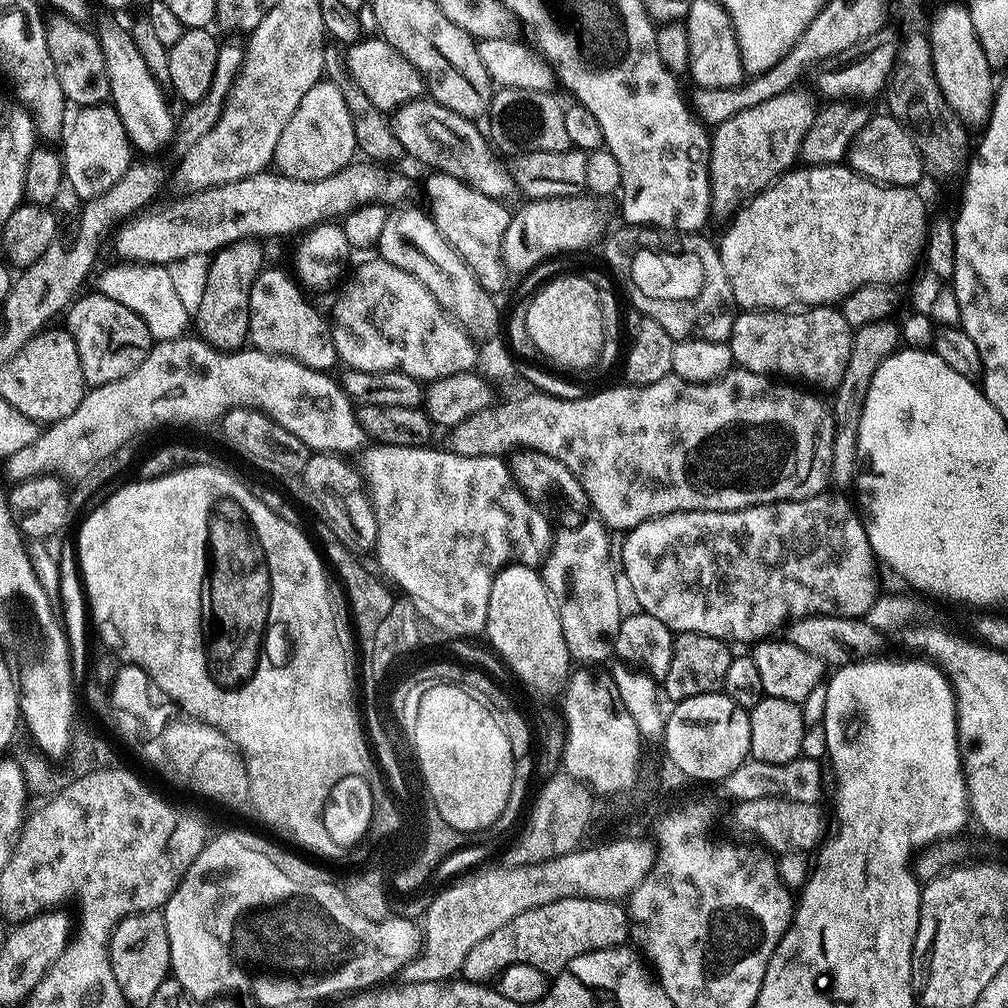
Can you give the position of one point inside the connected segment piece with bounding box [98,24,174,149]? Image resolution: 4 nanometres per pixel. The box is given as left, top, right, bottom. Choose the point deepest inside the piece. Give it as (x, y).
(135, 96)

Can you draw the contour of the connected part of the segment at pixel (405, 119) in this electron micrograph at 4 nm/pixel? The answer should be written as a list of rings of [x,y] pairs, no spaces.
[[[421,98],[411,100],[396,109],[391,121],[394,134],[398,142],[402,142],[405,153],[409,157],[413,156],[418,163],[425,164],[428,170],[450,174],[464,184],[469,184],[474,190],[499,201],[503,201],[508,188],[513,187],[511,171],[507,167],[503,168],[498,161],[492,160],[489,137],[484,137],[472,125],[475,123],[471,119],[451,112],[431,98]]]

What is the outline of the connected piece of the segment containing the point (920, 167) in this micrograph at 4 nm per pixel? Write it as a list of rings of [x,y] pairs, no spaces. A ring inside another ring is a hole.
[[[887,114],[869,115],[864,120],[859,132],[852,137],[848,146],[846,164],[861,176],[866,176],[878,184],[897,188],[919,185],[919,180],[926,176],[924,159],[920,157],[920,152],[912,140],[911,134]]]

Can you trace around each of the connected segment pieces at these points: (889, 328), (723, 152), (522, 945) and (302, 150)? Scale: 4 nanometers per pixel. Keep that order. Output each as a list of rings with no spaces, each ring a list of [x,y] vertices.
[[[895,319],[875,320],[870,322],[872,328],[868,325],[855,329],[852,334],[852,349],[850,350],[850,362],[846,362],[846,374],[842,374],[842,382],[834,389],[836,401],[831,401],[830,411],[832,421],[834,422],[834,442],[832,443],[832,467],[830,469],[830,480],[837,489],[844,490],[844,487],[851,485],[855,481],[858,473],[861,471],[860,455],[858,454],[858,426],[862,426],[862,410],[866,406],[866,394],[870,390],[870,382],[874,378],[874,374],[878,370],[878,366],[882,366],[882,362],[886,362],[886,358],[890,358],[898,351],[902,344],[900,334],[900,324]]]
[[[796,91],[783,92],[778,98],[766,98],[766,102],[734,114],[714,128],[708,153],[713,217],[731,217],[741,205],[779,180],[797,163],[800,143],[807,138],[812,123],[817,123],[818,109],[806,93]]]
[[[566,898],[550,902],[518,914],[518,918],[506,922],[506,926],[498,926],[494,934],[486,934],[486,938],[466,954],[462,976],[470,984],[487,985],[518,963],[534,966],[547,974],[560,974],[574,958],[623,945],[627,941],[624,939],[628,936],[628,928],[630,932],[629,913],[623,903],[615,900]]]
[[[319,82],[307,91],[302,102],[298,103],[293,117],[286,123],[286,128],[281,130],[274,164],[280,167],[277,169],[281,176],[289,176],[295,180],[321,180],[327,176],[332,176],[335,172],[341,172],[343,168],[353,163],[356,155],[356,139],[354,138],[350,110],[346,110],[346,102],[342,102],[342,94],[338,90],[338,86],[331,82]]]

